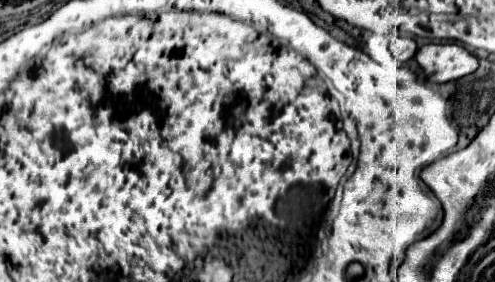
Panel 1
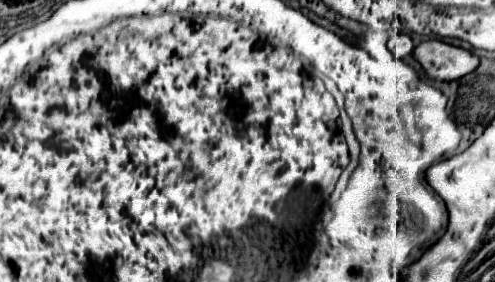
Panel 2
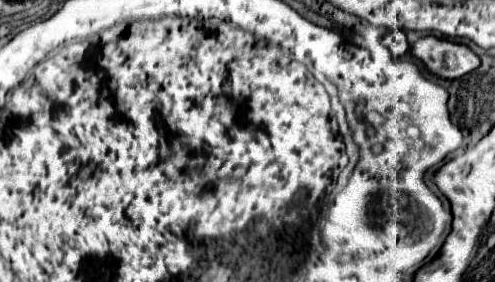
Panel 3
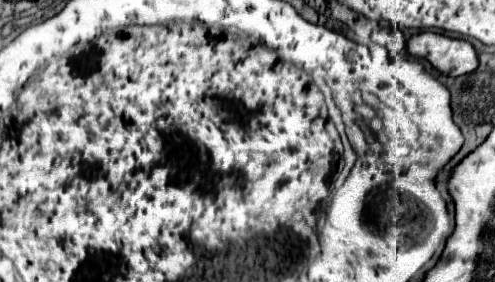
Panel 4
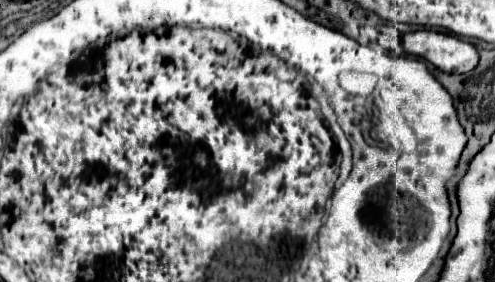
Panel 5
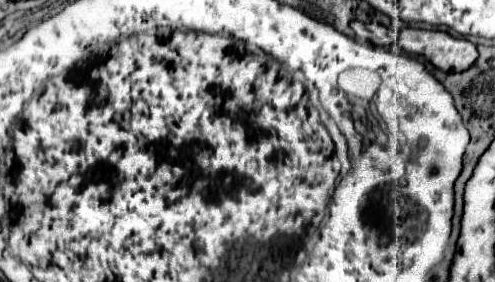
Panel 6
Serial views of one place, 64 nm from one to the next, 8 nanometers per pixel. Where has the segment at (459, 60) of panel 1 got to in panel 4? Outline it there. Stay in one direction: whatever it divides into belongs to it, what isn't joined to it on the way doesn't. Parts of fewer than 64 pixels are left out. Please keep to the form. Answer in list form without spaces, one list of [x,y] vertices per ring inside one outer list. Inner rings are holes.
[[[420,32],[408,38],[406,50],[416,58],[426,58],[436,70],[448,76],[470,74],[478,68],[478,54],[466,40],[448,38],[436,32]]]

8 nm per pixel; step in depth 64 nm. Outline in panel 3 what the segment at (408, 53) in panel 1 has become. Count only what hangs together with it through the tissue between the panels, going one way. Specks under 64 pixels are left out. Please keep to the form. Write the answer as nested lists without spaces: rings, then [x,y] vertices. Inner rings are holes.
[[[390,30],[386,36],[382,36],[382,44],[392,52],[394,58],[404,56],[408,52],[408,48],[410,48],[402,30]]]

